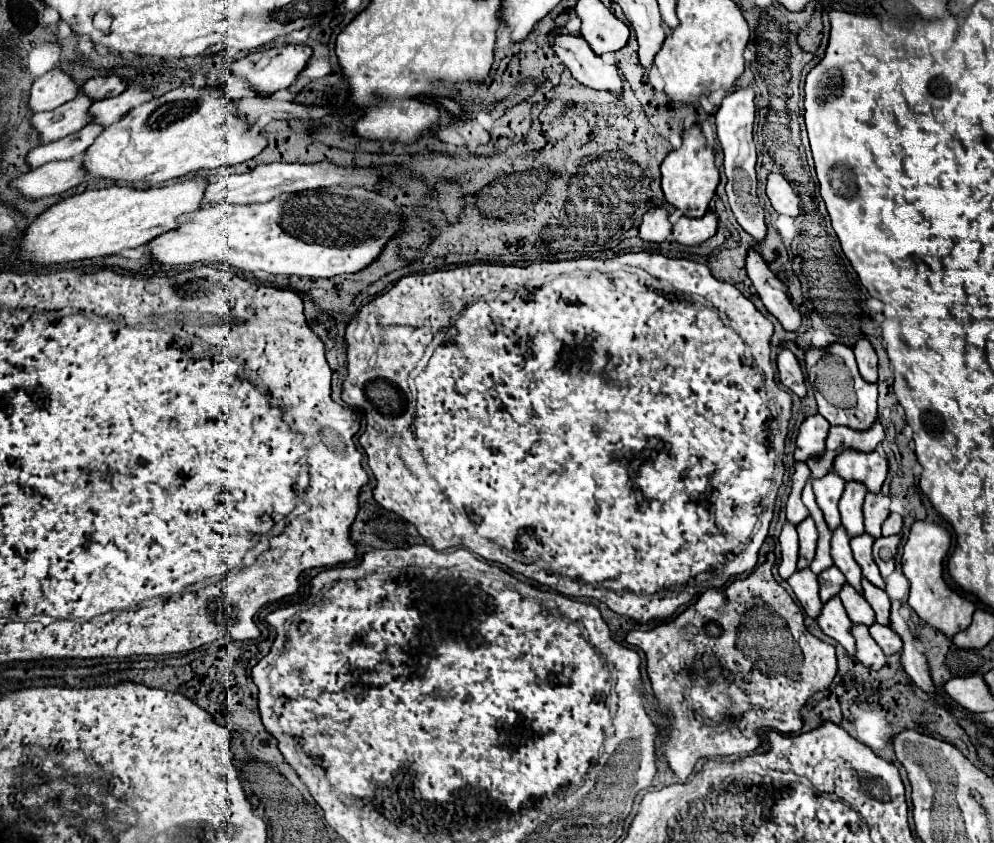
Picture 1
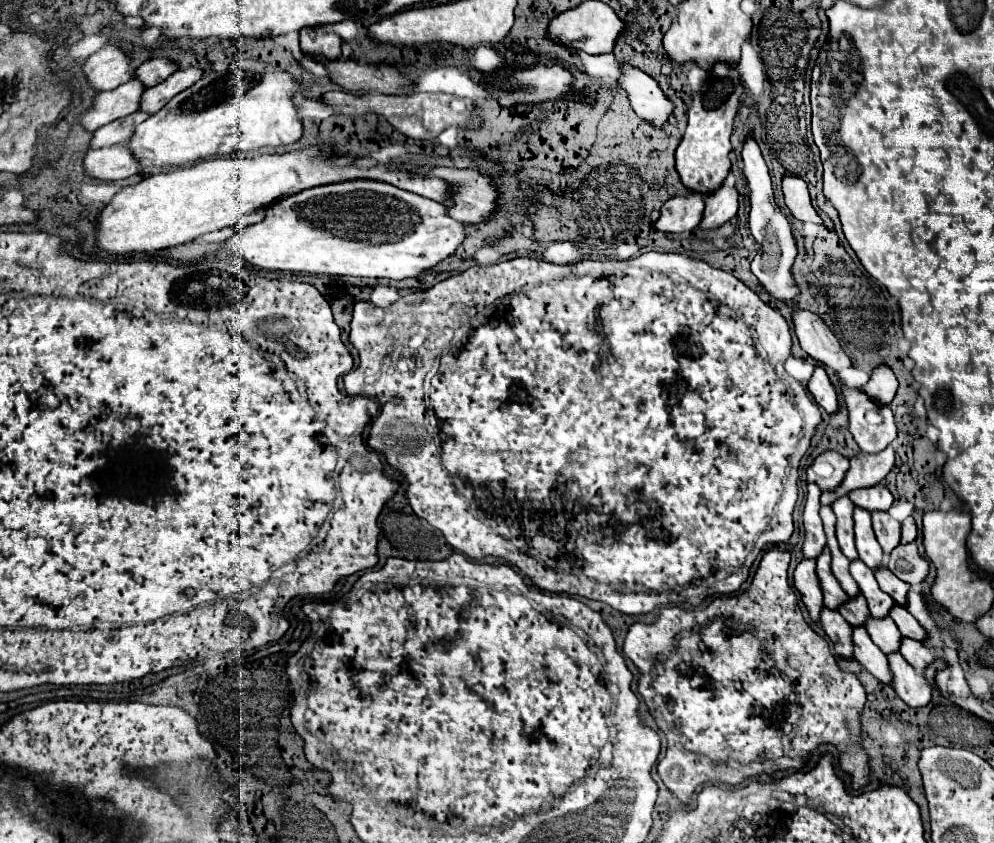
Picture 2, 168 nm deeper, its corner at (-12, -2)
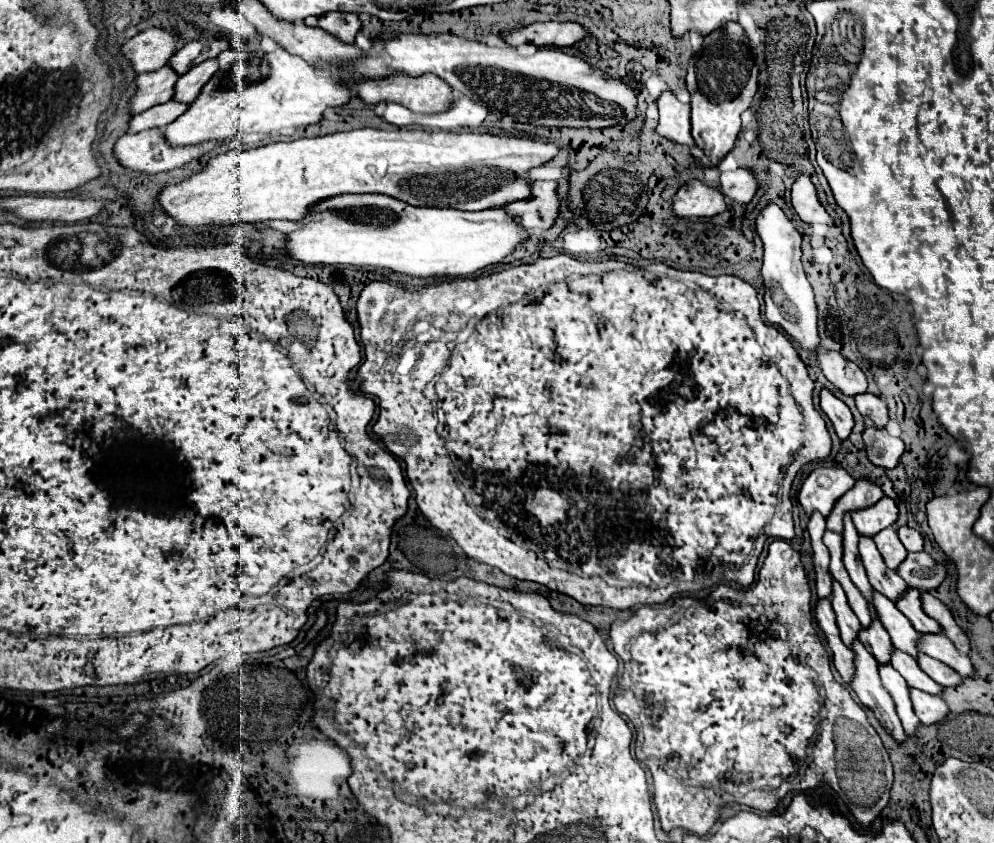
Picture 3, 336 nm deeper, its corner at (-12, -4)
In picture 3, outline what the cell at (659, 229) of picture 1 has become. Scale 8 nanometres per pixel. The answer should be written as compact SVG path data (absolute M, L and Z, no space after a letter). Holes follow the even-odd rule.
M692 179L680 187L674 201L678 217L712 217L726 209L724 195L700 179Z

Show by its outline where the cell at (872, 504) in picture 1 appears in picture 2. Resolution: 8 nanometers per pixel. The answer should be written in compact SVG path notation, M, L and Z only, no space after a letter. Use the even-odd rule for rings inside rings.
M872 511L872 527L884 553L900 545L900 523L892 519L888 511Z

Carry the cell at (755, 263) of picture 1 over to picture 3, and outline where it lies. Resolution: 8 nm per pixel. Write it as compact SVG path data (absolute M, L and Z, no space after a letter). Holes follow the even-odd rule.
M838 351L820 353L818 361L822 363L822 373L826 375L826 379L840 393L844 393L848 397L856 397L860 393L866 393L866 389L868 389L866 375L862 373L862 369L856 363L846 361Z

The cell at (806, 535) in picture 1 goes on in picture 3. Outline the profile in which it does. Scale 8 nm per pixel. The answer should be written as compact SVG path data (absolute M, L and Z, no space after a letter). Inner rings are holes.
M834 581L834 593L832 593L832 607L834 613L838 617L838 627L840 627L840 637L844 641L844 645L852 645L852 641L858 637L858 633L862 631L862 625L858 621L858 617L852 613L846 597L844 597L844 589L838 585L838 581Z

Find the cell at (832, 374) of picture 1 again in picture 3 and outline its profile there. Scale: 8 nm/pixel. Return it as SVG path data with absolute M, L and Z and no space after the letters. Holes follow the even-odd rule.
M872 425L866 427L864 431L864 445L868 459L884 469L894 469L900 461L900 455L904 453L904 443L902 439L890 437L886 429L876 429Z

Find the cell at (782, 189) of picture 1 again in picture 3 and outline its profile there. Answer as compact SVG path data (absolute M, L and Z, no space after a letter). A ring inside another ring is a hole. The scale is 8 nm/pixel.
M802 175L794 185L792 185L792 205L798 213L798 217L804 223L826 223L832 225L832 217L828 215L828 211L822 207L822 203L818 201L816 195L816 187L810 181L810 177Z

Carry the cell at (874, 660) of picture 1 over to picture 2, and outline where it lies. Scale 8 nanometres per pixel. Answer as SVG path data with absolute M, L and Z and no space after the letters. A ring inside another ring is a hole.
M898 651L888 653L886 657L892 671L892 689L896 695L910 707L924 707L932 695L932 687L926 683L926 679L910 663L906 663Z

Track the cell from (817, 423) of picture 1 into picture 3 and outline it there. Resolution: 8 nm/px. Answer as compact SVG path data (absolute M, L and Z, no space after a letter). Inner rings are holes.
M820 467L808 475L804 481L798 501L804 507L806 515L810 517L814 511L820 511L822 517L828 517L832 513L834 503L850 491L854 485L854 479L844 469L828 469Z

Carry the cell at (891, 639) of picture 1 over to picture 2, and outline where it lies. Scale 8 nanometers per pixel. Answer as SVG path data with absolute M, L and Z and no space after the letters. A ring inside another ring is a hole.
M902 637L902 641L900 641L900 653L902 653L902 657L904 657L912 667L916 667L918 671L924 669L930 661L936 659L936 653L934 653L934 651L926 649L920 641L916 641L916 639L906 639L906 637Z

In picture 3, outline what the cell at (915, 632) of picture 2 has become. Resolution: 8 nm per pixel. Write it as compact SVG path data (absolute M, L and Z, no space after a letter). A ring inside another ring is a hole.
M932 633L920 635L918 647L920 647L922 653L926 653L926 655L942 661L942 663L946 663L948 667L958 671L962 677L968 677L968 679L976 677L974 675L974 665L970 661L970 657L958 653L954 643L946 635L932 635Z

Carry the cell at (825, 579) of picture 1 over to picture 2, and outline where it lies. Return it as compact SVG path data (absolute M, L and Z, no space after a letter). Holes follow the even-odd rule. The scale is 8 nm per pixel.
M856 595L856 599L848 599L848 603L840 605L840 613L844 615L844 619L850 625L864 625L866 615L870 615L868 607L866 607L866 599L860 595Z

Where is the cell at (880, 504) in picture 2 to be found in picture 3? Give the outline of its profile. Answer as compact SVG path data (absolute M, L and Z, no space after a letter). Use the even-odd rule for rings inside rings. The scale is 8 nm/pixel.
M882 497L876 505L872 505L868 509L852 513L852 523L854 523L858 535L862 535L862 537L874 537L882 529L892 527L896 521L898 521L898 507L888 497Z

